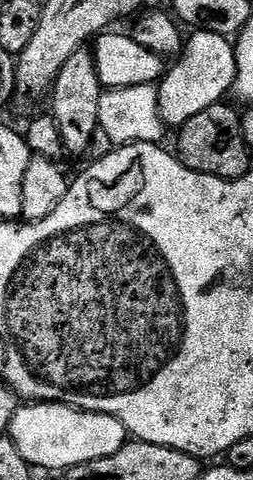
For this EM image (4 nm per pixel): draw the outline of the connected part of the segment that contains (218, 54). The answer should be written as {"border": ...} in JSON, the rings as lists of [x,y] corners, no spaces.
{"border":[[[196,29],[186,38],[182,53],[179,54],[175,65],[166,70],[163,80],[158,82],[159,114],[164,126],[178,127],[189,123],[193,115],[201,115],[205,107],[213,107],[224,100],[226,93],[230,94],[235,88],[237,79],[237,59],[235,58],[234,44],[226,36],[215,34],[213,31]]]}

